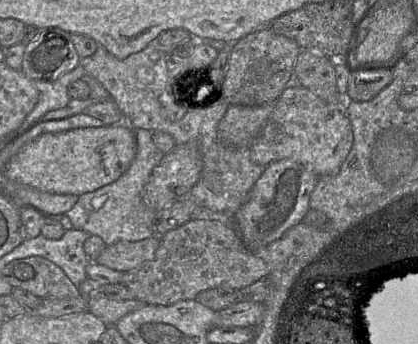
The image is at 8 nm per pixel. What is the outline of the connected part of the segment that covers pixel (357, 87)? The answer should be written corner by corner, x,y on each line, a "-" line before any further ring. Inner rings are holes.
383,67
353,68
345,95
347,101
363,102
375,97
393,80
393,71

